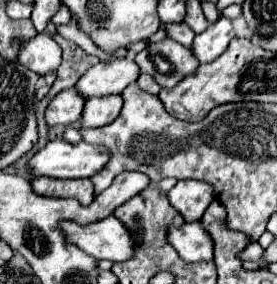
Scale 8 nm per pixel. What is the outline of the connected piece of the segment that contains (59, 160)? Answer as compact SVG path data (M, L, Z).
M51 140L29 162L27 172L33 178L91 178L109 160L103 146L87 142L69 144L67 140Z

